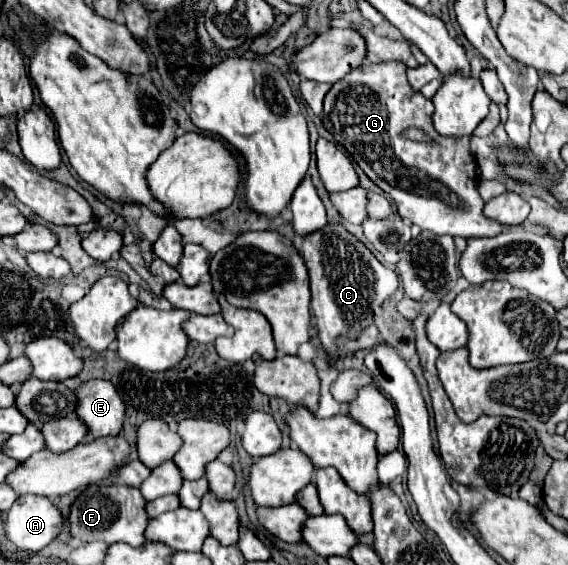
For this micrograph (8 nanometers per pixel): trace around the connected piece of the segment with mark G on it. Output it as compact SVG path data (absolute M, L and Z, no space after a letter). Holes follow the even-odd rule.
M401 62L365 64L335 82L327 92L323 126L333 134L359 168L393 198L401 218L411 220L423 230L461 238L497 236L501 232L527 228L547 234L547 228L521 224L503 226L483 216L483 198L477 192L477 164L469 150L469 138L443 138L431 126L433 102L415 92L405 76ZM409 128L421 128L429 142L413 142L403 136Z

